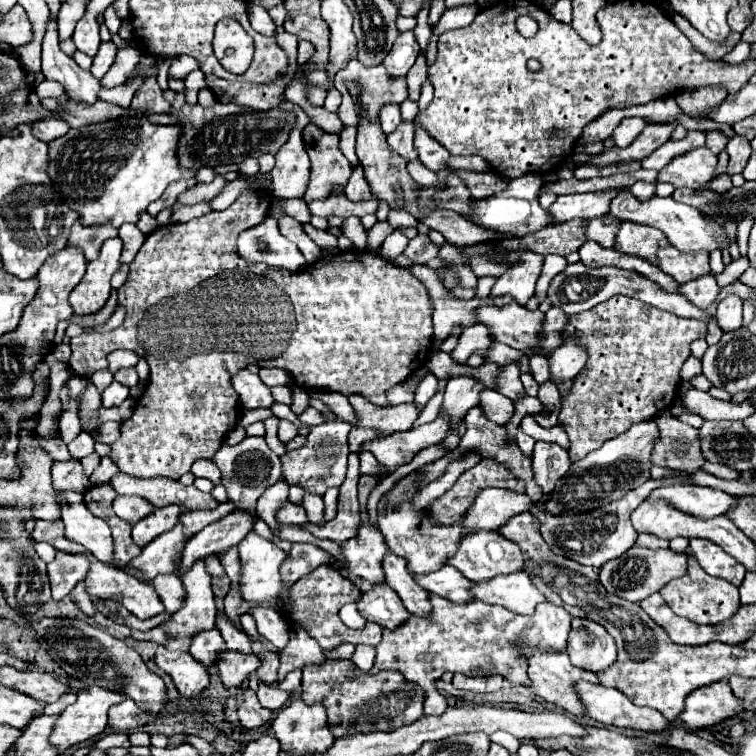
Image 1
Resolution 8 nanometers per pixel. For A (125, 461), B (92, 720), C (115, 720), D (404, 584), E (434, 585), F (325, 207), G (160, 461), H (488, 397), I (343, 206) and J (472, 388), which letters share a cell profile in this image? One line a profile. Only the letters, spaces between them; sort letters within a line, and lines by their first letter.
A G
B
C
D
E
F I
H
J

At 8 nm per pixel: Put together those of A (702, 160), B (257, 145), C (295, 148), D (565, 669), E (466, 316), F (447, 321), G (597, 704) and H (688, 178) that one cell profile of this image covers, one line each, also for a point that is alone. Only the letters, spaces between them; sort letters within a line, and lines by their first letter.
A H
B
C
D
E F
G

